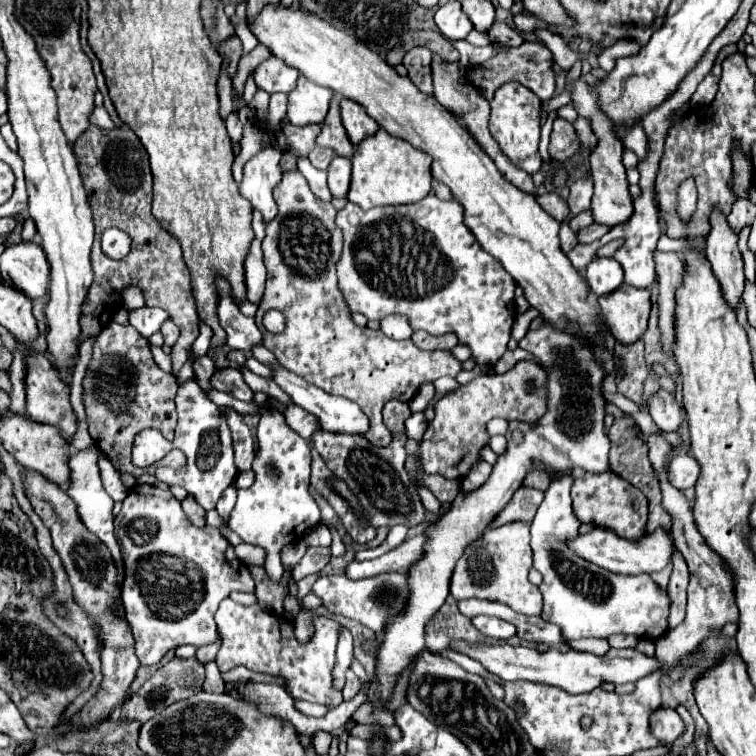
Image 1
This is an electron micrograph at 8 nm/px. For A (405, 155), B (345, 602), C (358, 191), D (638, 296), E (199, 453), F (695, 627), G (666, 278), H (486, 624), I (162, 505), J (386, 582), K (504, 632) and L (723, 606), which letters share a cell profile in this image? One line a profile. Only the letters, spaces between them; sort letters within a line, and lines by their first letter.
A C
B J
D
E
F L
G
H K
I

